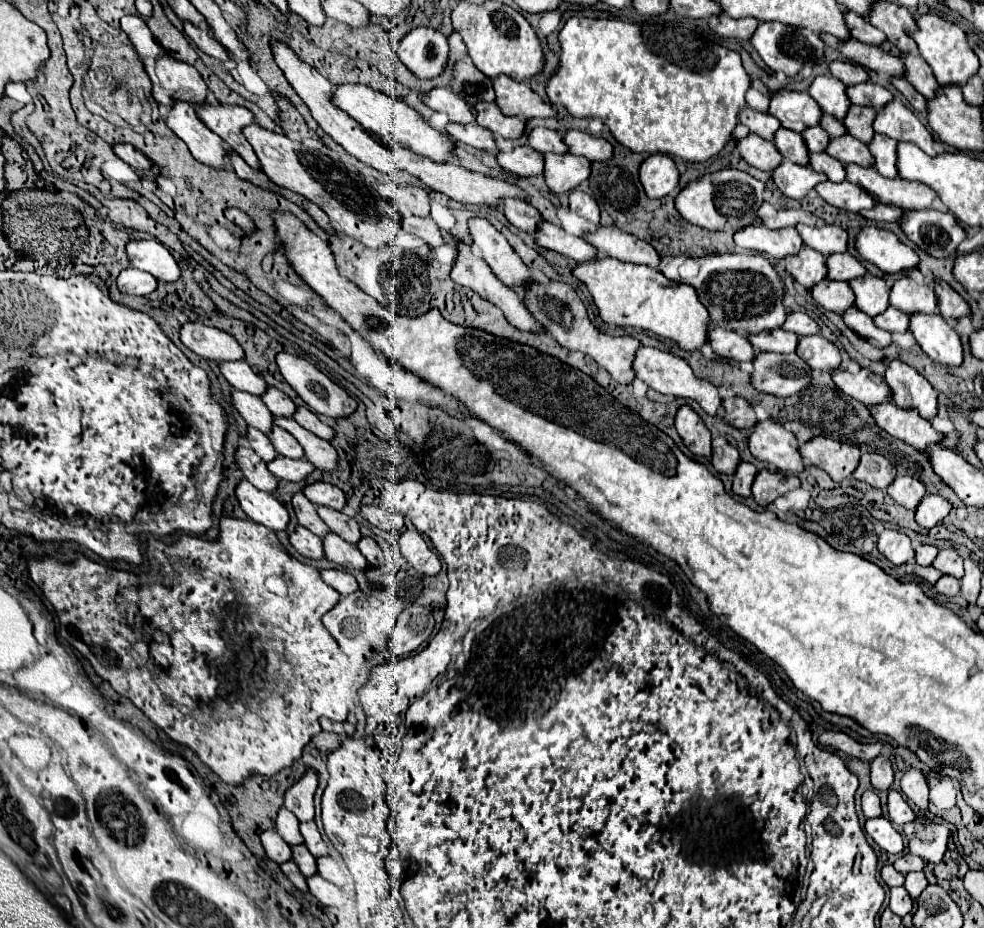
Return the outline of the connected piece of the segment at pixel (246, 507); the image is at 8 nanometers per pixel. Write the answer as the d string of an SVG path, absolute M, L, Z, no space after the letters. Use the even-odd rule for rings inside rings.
M241 479L237 483L235 495L249 519L253 519L273 531L283 531L287 527L289 513L271 493L265 493L265 491L253 487L247 479Z

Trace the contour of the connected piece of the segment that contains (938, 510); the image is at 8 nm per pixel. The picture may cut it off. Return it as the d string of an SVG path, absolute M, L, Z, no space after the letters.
M925 495L921 499L921 503L915 509L915 521L921 527L935 527L937 523L941 523L951 511L951 503L945 501L941 495Z

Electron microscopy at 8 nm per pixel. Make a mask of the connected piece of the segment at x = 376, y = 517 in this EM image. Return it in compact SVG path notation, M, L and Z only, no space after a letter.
M363 505L359 513L365 521L369 521L371 525L375 525L383 531L399 531L403 527L403 515L379 509L375 505Z

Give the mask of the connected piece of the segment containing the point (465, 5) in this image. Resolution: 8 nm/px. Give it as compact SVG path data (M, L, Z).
M461 1L451 13L451 21L455 31L463 37L475 67L489 79L507 75L513 81L529 81L533 75L543 71L545 57L541 41L529 21L515 9L497 1L485 1L481 5Z

